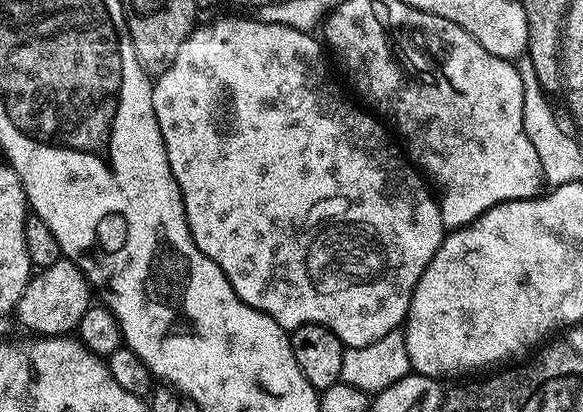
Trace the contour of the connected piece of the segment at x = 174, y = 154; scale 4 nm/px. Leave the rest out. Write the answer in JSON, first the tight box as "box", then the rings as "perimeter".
{"box":[153,17,447,348],"perimeter":[[[225,17],[222,21],[213,21],[210,25],[203,26],[202,29],[201,26],[194,28],[193,32],[189,34],[189,38],[183,43],[183,47],[179,47],[179,55],[175,55],[171,67],[167,67],[167,71],[163,71],[163,75],[153,81],[155,119],[159,123],[159,131],[163,135],[167,159],[171,163],[171,171],[181,188],[181,198],[185,204],[185,214],[189,220],[191,235],[195,239],[199,251],[203,251],[203,255],[211,258],[221,268],[223,275],[227,275],[227,279],[231,283],[233,290],[239,295],[239,299],[243,299],[243,303],[263,311],[271,319],[275,319],[275,323],[279,323],[279,327],[283,327],[287,331],[298,329],[300,325],[322,325],[330,329],[341,340],[342,345],[348,348],[367,347],[367,343],[375,343],[375,339],[383,339],[383,335],[387,335],[391,330],[402,328],[403,322],[409,315],[409,304],[413,298],[413,288],[419,283],[427,263],[431,263],[435,251],[439,251],[441,240],[445,238],[447,230],[441,218],[441,207],[438,198],[434,194],[433,197],[429,194],[430,186],[427,184],[426,178],[418,172],[413,162],[402,152],[396,140],[393,142],[383,136],[382,122],[372,112],[366,111],[364,108],[361,110],[359,106],[352,105],[349,101],[344,101],[333,90],[333,81],[325,74],[325,65],[321,62],[322,42],[320,40],[317,42],[312,35],[312,32],[303,29],[296,29],[293,26],[280,25],[279,23],[263,22],[253,17],[252,19],[249,17]]]}

